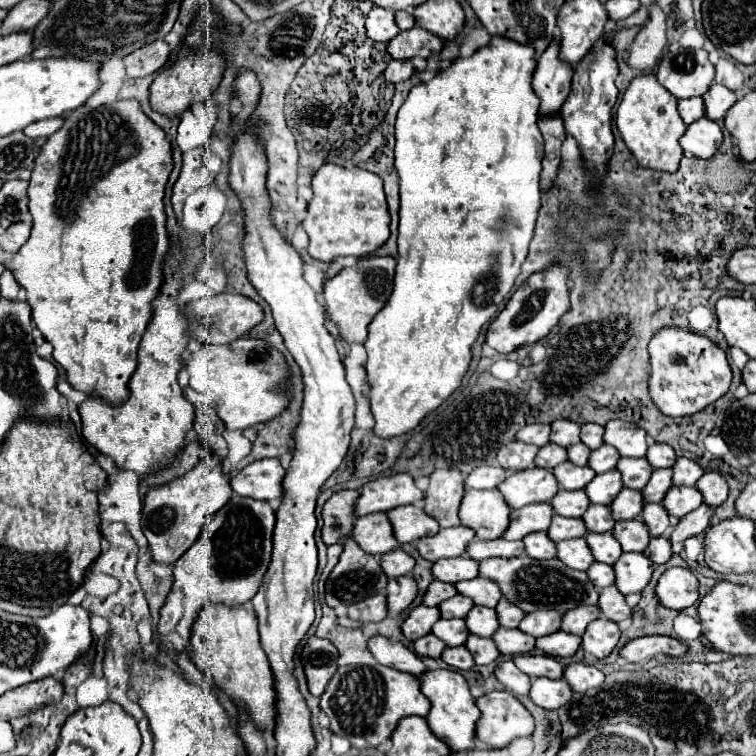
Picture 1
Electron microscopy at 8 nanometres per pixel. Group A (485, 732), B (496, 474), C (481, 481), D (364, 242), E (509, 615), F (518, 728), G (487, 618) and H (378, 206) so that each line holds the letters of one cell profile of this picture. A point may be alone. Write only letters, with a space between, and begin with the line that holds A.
A F
B C
D H
E
G

